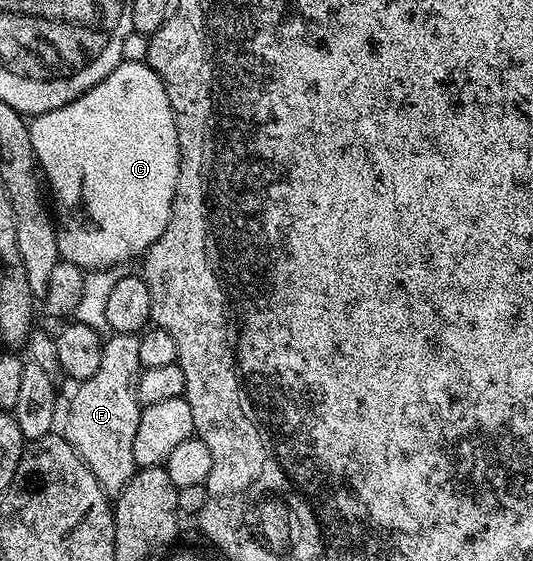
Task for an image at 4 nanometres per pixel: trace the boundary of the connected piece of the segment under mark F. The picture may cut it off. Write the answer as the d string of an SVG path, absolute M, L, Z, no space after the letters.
M111 334L102 344L100 365L96 373L79 382L66 411L64 434L68 445L82 458L82 464L96 477L107 496L122 494L133 477L136 464L132 457L132 444L136 441L136 425L140 425L143 406L138 401L136 385L140 365L138 335Z

